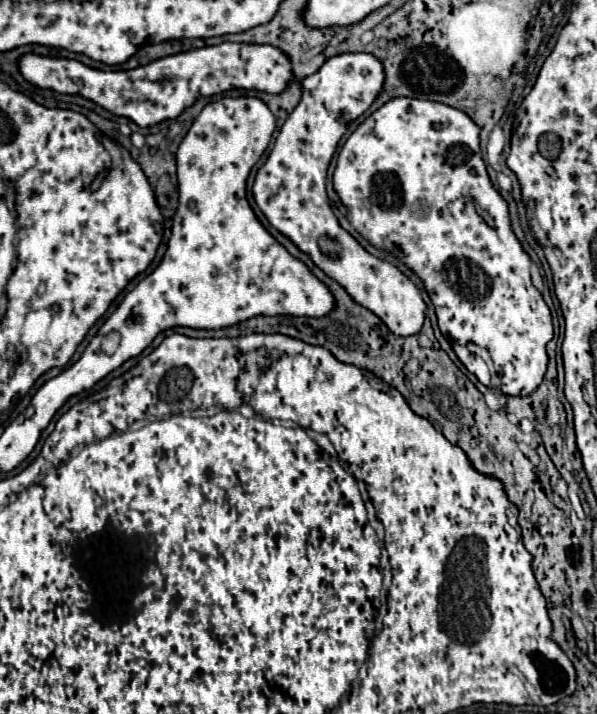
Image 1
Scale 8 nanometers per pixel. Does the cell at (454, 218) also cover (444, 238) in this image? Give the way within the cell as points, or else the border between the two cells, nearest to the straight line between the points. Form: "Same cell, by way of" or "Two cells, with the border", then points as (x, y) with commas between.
Same cell, by way of (455, 232)

